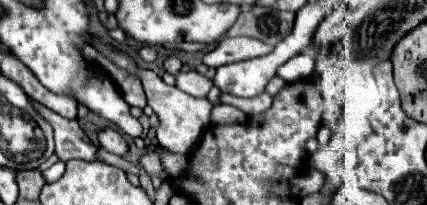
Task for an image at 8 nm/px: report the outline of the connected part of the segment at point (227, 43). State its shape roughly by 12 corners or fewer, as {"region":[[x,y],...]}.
{"region":[[223,38],[203,62],[219,68],[271,52],[261,40]]}

